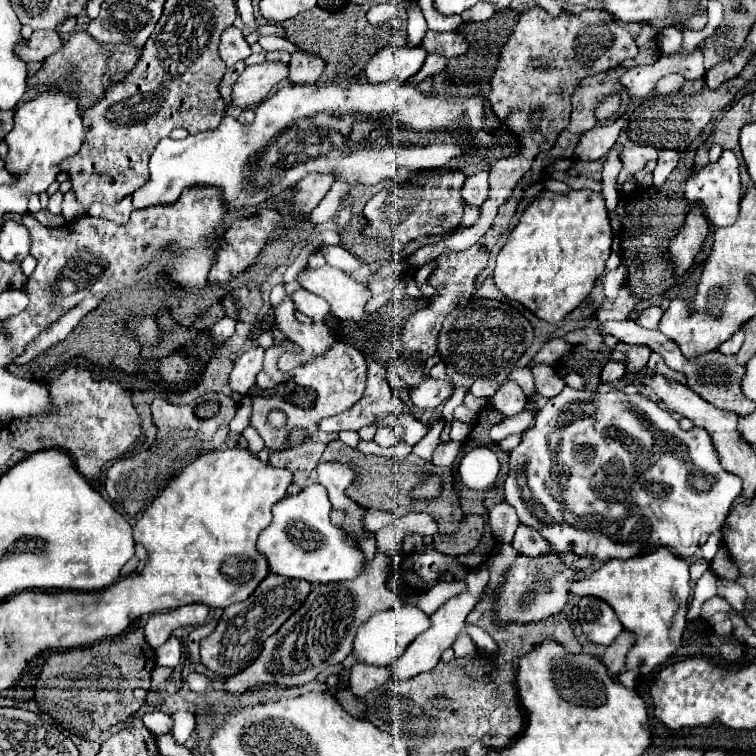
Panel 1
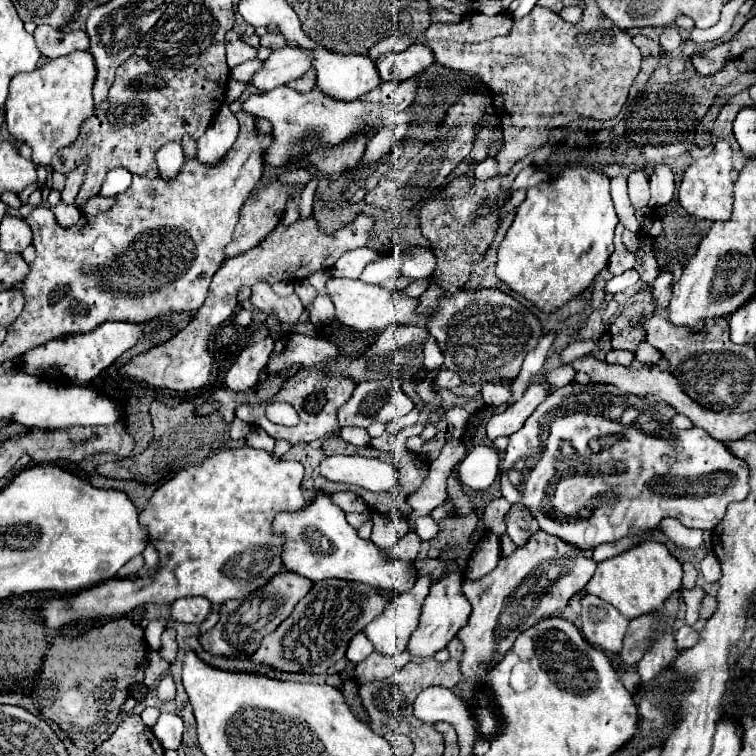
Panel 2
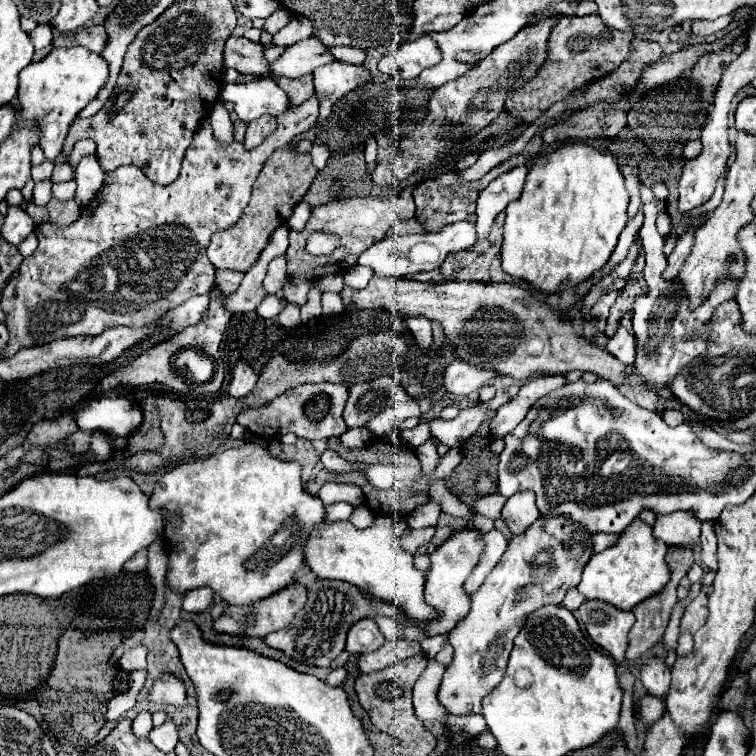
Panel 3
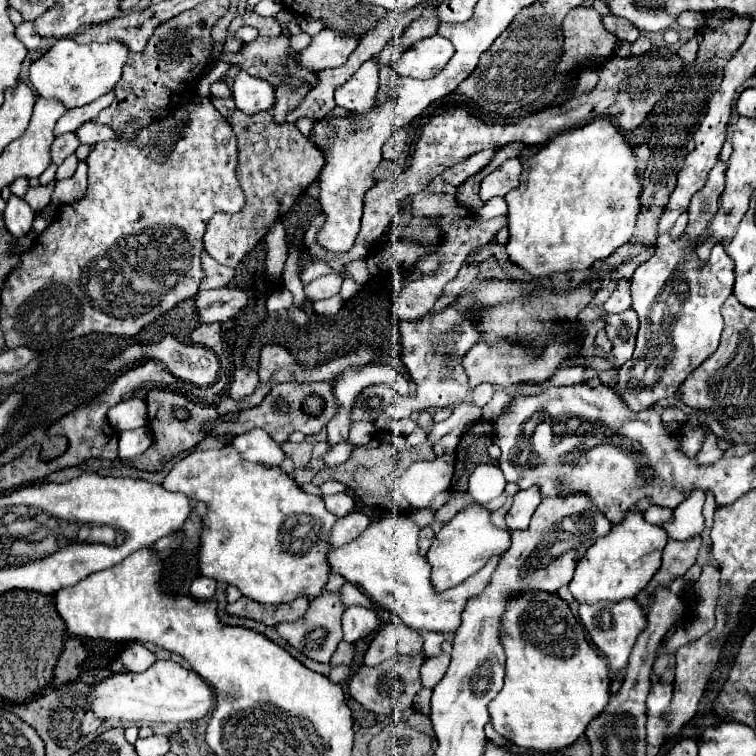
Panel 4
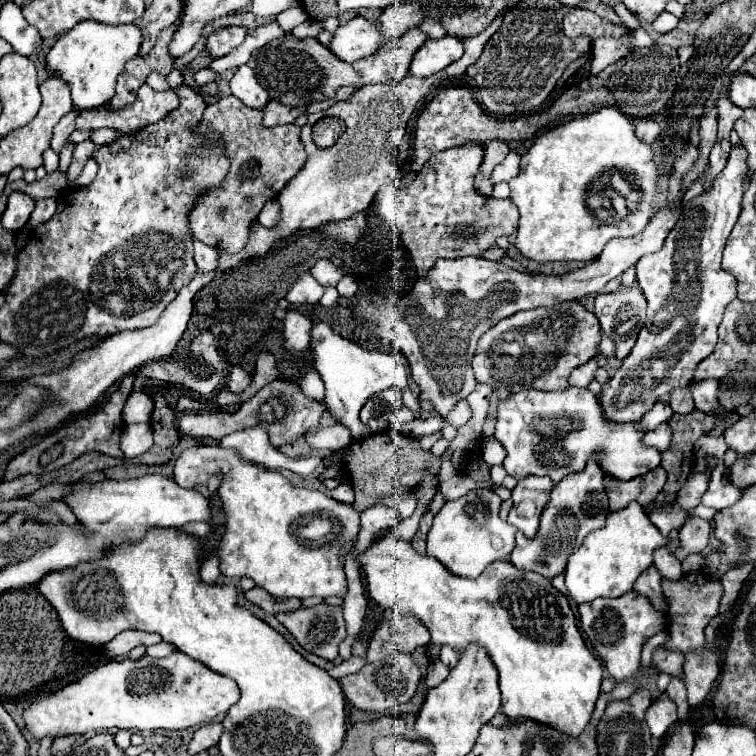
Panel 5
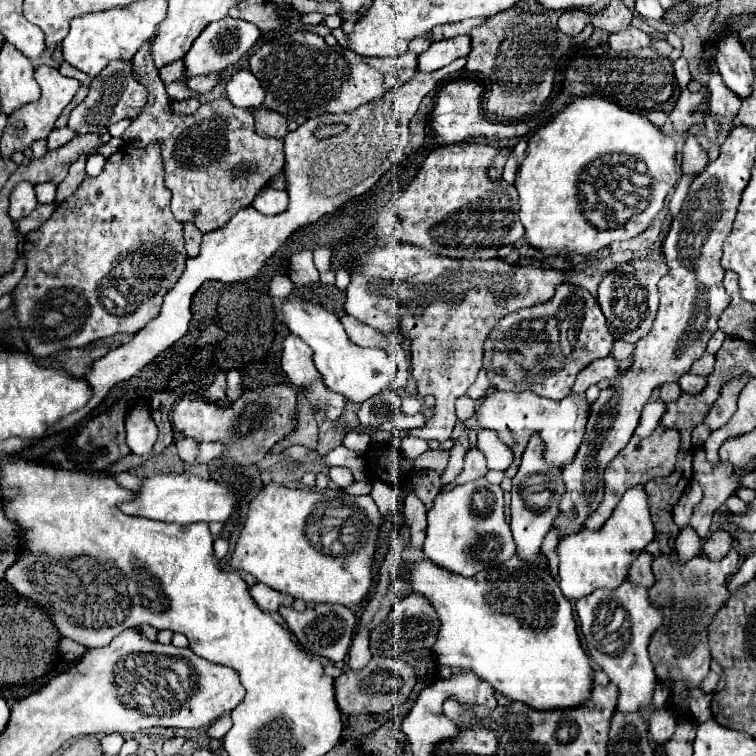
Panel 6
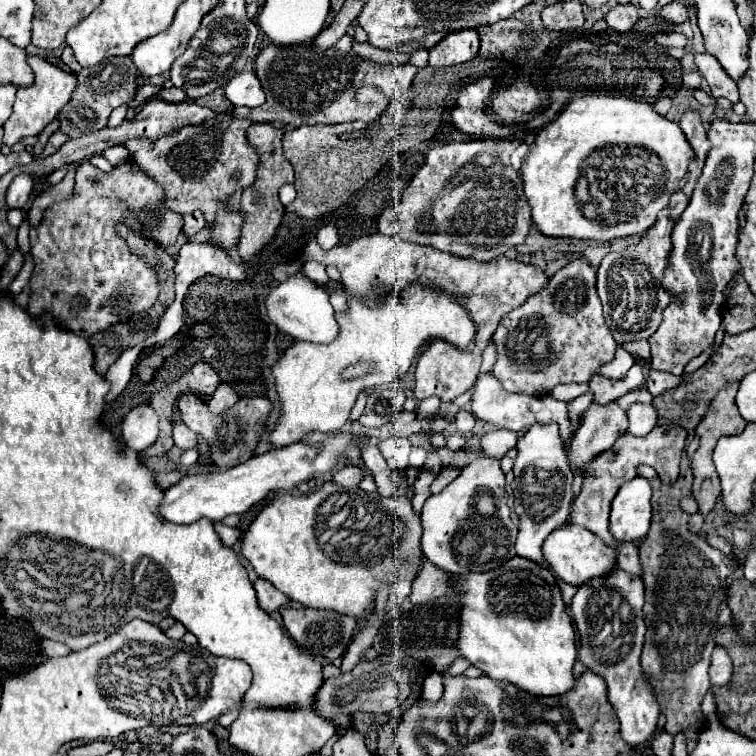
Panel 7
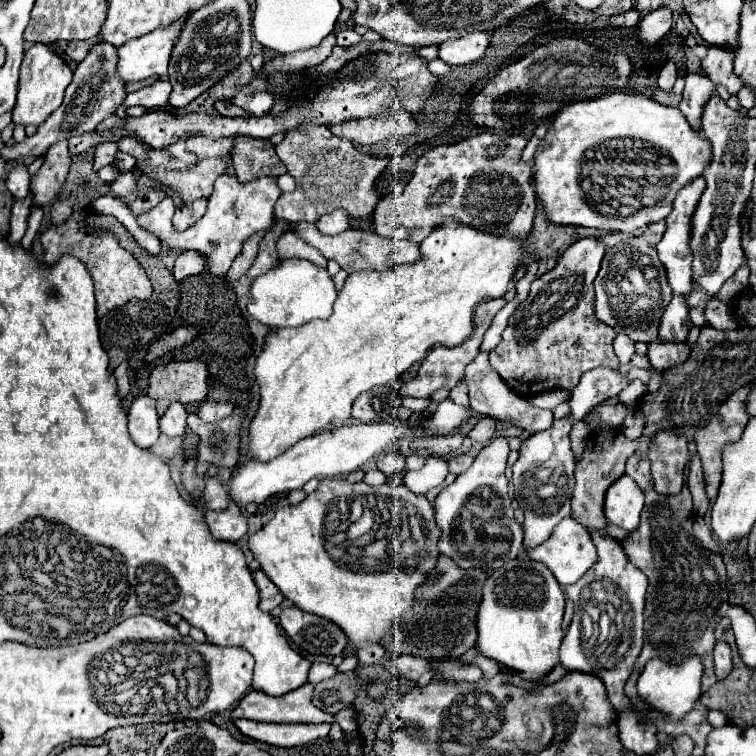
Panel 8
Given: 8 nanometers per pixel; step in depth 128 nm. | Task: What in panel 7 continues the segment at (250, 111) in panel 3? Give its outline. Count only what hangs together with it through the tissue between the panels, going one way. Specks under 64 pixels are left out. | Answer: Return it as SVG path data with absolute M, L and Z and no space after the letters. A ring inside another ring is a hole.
M240 72L226 84L226 98L234 106L256 108L264 104L264 90L254 72Z

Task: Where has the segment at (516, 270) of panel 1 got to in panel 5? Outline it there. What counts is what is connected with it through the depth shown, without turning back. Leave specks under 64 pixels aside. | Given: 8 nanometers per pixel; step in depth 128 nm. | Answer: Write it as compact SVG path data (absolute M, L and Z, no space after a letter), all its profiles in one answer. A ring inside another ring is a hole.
M600 108L592 114L586 116L574 116L572 120L564 122L562 126L556 126L536 138L532 148L522 156L520 164L520 174L512 178L510 182L510 198L516 204L520 212L518 220L518 232L514 236L514 248L530 260L536 262L590 262L594 260L604 246L612 238L628 238L636 236L644 230L644 226L650 222L654 216L658 204L656 204L656 190L658 190L658 168L654 164L654 154L652 148L644 142L640 142L634 134L634 122L620 114L616 108ZM604 174L622 174L628 178L632 188L640 192L640 200L636 208L626 210L626 216L618 216L618 212L608 204L602 206L600 202L592 202L592 188L598 178Z

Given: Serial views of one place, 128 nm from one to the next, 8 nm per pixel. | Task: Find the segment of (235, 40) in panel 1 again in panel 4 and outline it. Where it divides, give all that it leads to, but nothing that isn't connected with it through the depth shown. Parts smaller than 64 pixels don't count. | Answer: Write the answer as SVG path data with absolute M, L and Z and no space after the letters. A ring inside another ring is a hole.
M258 36L256 40L242 44L242 48L236 54L220 54L222 62L228 64L236 64L238 68L244 68L250 76L260 76L264 80L268 80L272 86L280 86L280 84L288 84L288 86L300 86L302 82L314 86L316 84L316 74L312 74L306 68L300 68L296 64L296 60L292 58L294 54L288 54L288 36L278 36L278 38L266 38L266 36Z

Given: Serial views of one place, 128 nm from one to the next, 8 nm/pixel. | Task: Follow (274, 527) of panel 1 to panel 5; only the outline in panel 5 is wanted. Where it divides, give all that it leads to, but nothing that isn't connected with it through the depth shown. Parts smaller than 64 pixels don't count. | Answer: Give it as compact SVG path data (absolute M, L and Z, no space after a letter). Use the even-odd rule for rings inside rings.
M388 532L376 542L372 542L364 552L356 556L362 572L366 574L368 596L382 608L390 608L398 614L414 614L430 630L432 640L440 646L452 646L458 652L464 650L470 642L480 644L488 650L500 674L502 690L502 714L516 722L518 720L536 720L538 724L550 726L566 736L580 736L584 726L590 722L594 704L600 696L602 684L602 664L586 648L584 638L578 632L574 612L564 594L560 594L550 580L536 572L522 572L510 562L496 560L492 562L478 578L460 578L452 576L438 560L432 556L420 556L410 542L402 540L396 532ZM478 582L502 582L502 594L498 602L480 602L478 600Z

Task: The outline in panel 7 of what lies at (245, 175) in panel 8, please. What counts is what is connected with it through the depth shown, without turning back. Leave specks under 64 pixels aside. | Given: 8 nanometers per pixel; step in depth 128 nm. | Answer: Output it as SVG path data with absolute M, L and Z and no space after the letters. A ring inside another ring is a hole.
M270 122L266 124L252 124L248 128L248 142L258 150L260 154L260 166L258 166L258 176L256 182L242 192L242 212L244 212L244 228L240 232L240 242L238 242L238 256L242 260L248 260L254 256L276 232L280 226L284 206L278 202L278 190L282 184L294 184L294 170L288 158L282 152L282 136L284 132L280 128L274 128Z

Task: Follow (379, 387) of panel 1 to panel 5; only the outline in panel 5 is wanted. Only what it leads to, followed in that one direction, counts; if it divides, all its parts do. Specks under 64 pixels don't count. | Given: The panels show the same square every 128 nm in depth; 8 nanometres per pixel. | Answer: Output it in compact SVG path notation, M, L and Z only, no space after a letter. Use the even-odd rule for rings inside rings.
M390 388L366 400L364 408L360 410L360 420L372 432L382 432L386 430L392 412L396 412L398 408L402 408L402 392L398 388Z

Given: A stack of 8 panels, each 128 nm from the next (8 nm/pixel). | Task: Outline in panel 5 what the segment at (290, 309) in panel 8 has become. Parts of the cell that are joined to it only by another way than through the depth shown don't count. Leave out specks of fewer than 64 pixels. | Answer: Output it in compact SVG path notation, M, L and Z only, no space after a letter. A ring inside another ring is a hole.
M324 322L312 324L310 336L312 336L314 368L326 384L326 396L324 396L326 410L330 412L330 416L338 424L342 424L350 430L354 440L368 438L372 432L370 432L368 426L364 426L360 422L358 412L372 394L382 392L382 390L392 388L392 386L396 386L400 390L404 390L408 386L408 374L406 374L406 368L404 368L400 356L374 352L374 350L364 350L358 344L334 334L332 328Z

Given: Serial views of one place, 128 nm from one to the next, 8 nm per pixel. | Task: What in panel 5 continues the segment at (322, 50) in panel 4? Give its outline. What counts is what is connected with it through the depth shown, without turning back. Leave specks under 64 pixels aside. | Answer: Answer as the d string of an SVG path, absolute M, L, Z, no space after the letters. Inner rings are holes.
M354 18L338 26L332 34L332 40L328 42L328 50L344 62L354 62L370 56L378 48L382 48L382 34L374 22L366 18Z

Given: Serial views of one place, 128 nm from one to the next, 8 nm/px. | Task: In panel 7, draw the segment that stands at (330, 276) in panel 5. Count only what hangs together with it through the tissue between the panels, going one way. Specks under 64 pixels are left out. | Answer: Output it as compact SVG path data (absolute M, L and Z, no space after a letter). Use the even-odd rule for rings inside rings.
M324 226L318 230L316 234L316 240L318 244L324 248L324 250L330 250L338 244L338 232L336 232L336 226Z

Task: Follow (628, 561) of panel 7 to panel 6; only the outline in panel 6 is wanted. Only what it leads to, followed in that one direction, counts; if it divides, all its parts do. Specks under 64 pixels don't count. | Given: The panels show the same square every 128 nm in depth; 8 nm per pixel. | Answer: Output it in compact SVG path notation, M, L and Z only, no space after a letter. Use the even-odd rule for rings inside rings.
M642 552L630 568L628 580L632 584L640 584L644 588L650 588L654 584L654 576L652 576L652 556L648 552Z

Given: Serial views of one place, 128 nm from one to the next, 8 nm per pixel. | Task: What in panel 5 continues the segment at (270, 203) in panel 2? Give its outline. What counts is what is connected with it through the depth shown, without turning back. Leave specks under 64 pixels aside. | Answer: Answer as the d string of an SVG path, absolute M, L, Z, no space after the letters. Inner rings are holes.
M226 96L208 106L200 122L200 130L206 136L210 132L210 138L218 140L220 136L220 140L224 140L226 156L232 162L230 172L224 178L224 188L200 196L196 208L188 216L194 236L214 250L224 250L228 254L240 252L248 242L250 224L258 220L264 204L278 198L284 184L288 184L288 180L292 180L304 166L306 152L300 140L300 126L288 124L264 128L262 116L262 110L244 106L236 96Z

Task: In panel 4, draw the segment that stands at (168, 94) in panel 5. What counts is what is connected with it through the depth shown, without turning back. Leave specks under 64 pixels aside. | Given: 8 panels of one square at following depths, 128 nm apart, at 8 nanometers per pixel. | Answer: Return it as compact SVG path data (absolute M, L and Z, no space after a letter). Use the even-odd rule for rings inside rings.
M86 122L78 132L76 132L80 144L88 144L88 146L94 146L98 142L104 142L104 140L110 140L114 138L114 130L108 128L108 126L100 126L100 124L94 124L94 122Z

